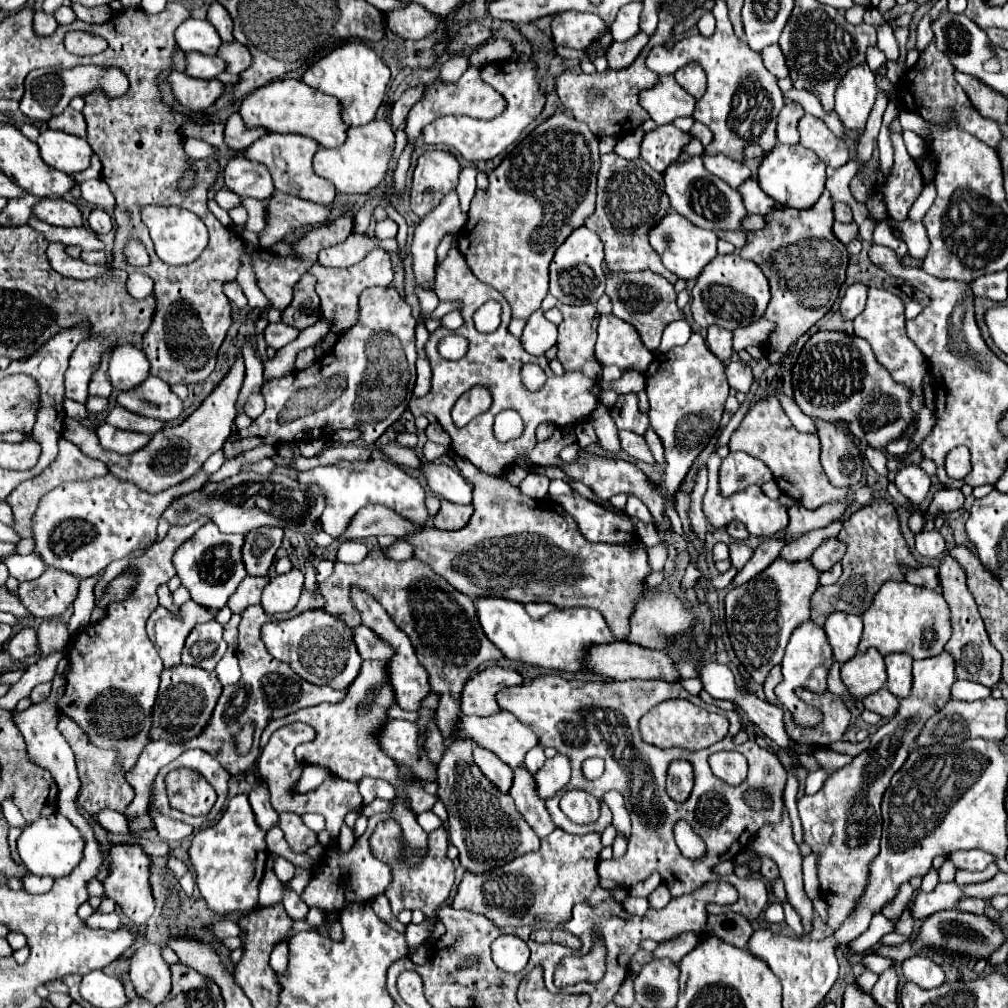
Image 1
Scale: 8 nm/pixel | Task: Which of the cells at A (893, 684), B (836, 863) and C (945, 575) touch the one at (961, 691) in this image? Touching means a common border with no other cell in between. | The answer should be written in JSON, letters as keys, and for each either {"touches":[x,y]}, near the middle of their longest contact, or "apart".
{"A":"apart","B":{"touches":[951,688]},"C":{"touches":[975,682]}}

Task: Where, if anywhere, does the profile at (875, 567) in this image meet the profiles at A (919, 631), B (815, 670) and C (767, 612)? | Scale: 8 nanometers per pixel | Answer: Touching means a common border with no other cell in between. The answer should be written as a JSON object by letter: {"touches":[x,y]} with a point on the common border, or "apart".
{"A":{"touches":[878,591]},"B":{"touches":[815,622]},"C":{"touches":[810,599]}}

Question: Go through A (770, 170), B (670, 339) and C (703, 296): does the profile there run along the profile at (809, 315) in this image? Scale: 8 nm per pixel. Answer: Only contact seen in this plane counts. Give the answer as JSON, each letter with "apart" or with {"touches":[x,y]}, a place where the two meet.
{"A":{"touches":[803,208]},"B":"apart","C":{"touches":[764,276]}}

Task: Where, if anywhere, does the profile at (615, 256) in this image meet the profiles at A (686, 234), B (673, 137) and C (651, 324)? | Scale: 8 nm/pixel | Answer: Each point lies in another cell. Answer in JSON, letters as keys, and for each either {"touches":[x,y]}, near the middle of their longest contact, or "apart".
{"A":{"touches":[654,248]},"B":{"touches":[651,166]},"C":{"touches":[645,269]}}

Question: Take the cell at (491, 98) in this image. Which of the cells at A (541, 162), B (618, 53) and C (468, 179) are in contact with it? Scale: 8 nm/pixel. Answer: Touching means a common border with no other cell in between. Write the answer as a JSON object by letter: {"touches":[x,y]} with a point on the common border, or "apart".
{"A":"apart","B":"apart","C":"apart"}

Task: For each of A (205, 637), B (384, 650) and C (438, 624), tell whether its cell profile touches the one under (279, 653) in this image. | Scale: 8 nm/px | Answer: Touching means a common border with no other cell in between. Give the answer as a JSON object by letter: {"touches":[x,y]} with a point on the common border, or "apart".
{"A":"apart","B":{"touches":[355,646]},"C":{"touches":[339,617]}}

